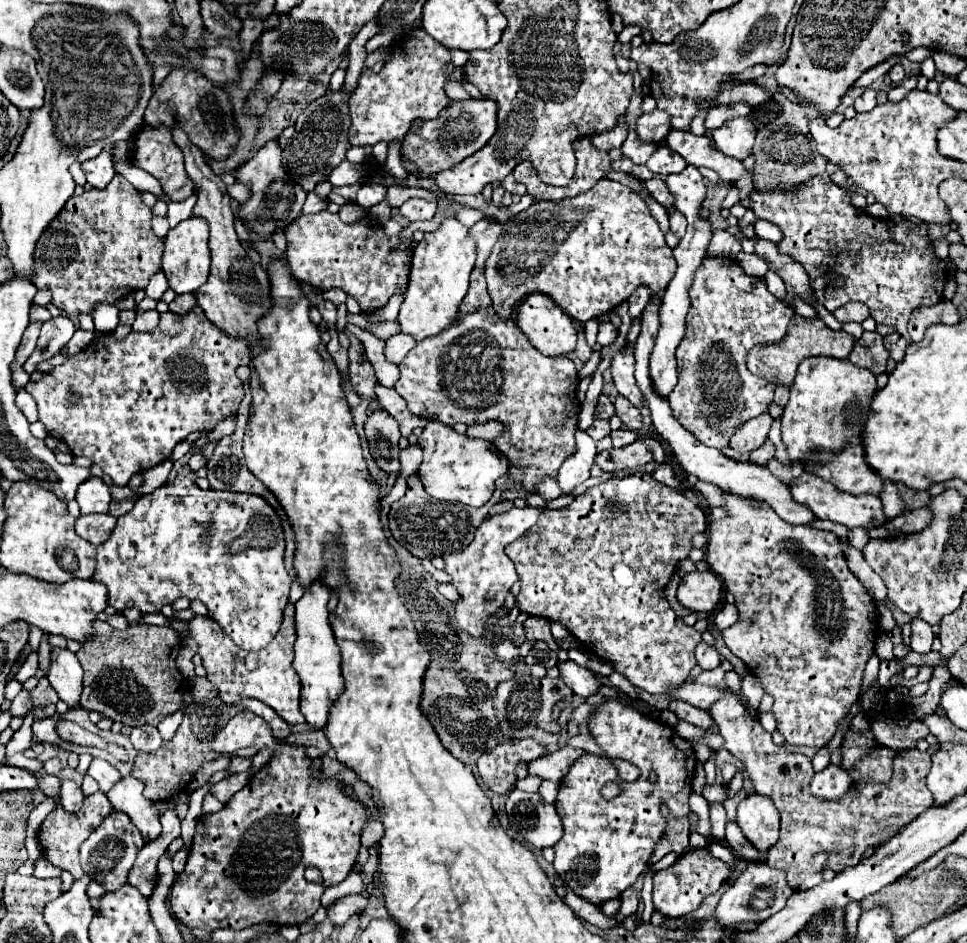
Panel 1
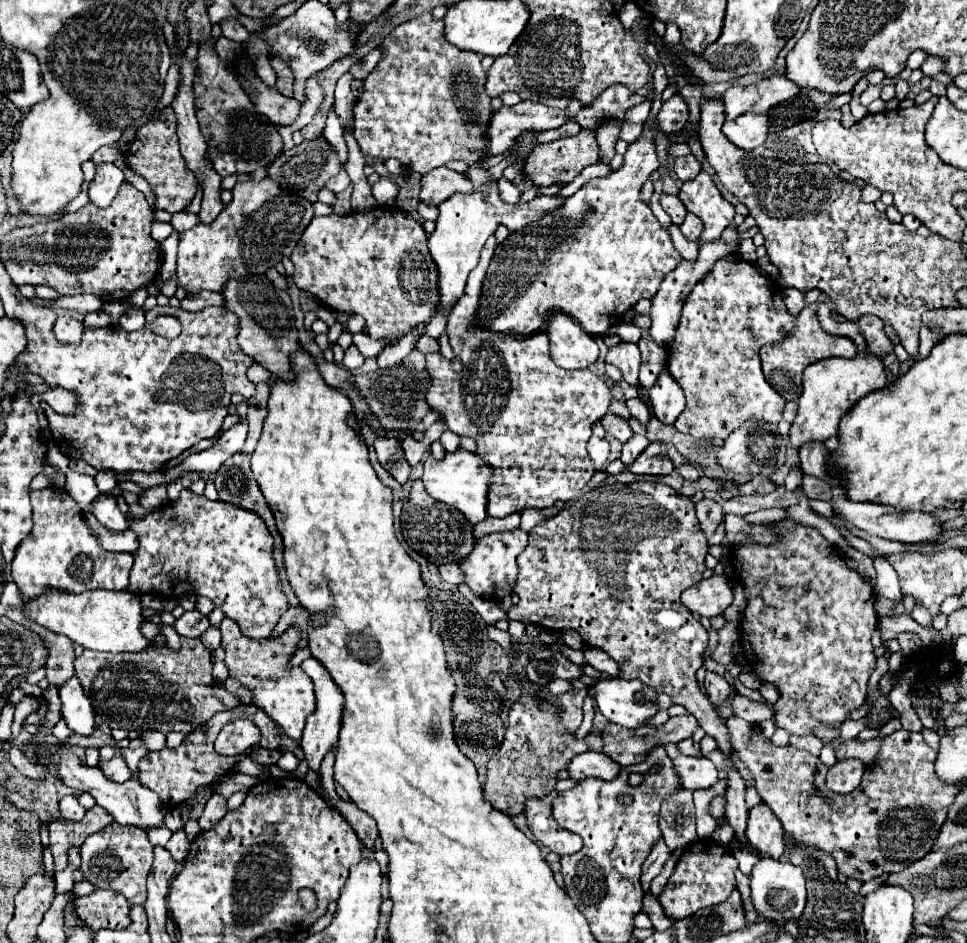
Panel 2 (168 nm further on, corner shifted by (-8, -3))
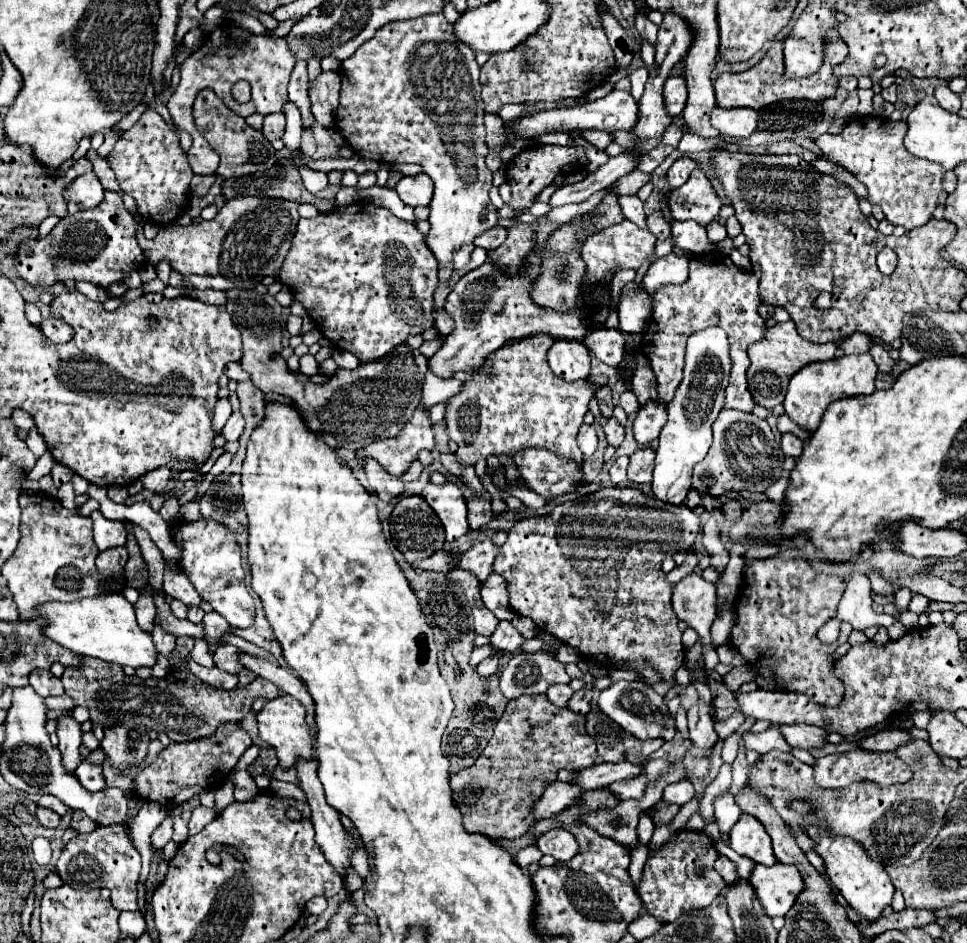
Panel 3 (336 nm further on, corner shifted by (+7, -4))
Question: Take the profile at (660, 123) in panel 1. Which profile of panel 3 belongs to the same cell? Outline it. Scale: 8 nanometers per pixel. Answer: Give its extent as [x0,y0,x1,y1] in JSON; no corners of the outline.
[664,75,688,117]

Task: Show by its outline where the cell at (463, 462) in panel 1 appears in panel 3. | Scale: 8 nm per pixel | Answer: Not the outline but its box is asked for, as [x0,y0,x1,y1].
[422,483,470,541]

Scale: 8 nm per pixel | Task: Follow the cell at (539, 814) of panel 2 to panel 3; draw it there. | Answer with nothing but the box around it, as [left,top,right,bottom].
[536,829,578,861]

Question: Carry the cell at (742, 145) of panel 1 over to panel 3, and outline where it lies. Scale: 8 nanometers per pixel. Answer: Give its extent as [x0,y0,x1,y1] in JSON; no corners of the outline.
[710,107,758,137]

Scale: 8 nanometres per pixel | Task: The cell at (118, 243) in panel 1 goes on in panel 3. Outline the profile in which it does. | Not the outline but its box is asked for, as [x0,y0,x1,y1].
[16,191,144,289]

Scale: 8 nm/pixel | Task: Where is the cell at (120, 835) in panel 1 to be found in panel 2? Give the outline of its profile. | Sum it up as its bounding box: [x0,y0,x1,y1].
[81,824,153,904]

